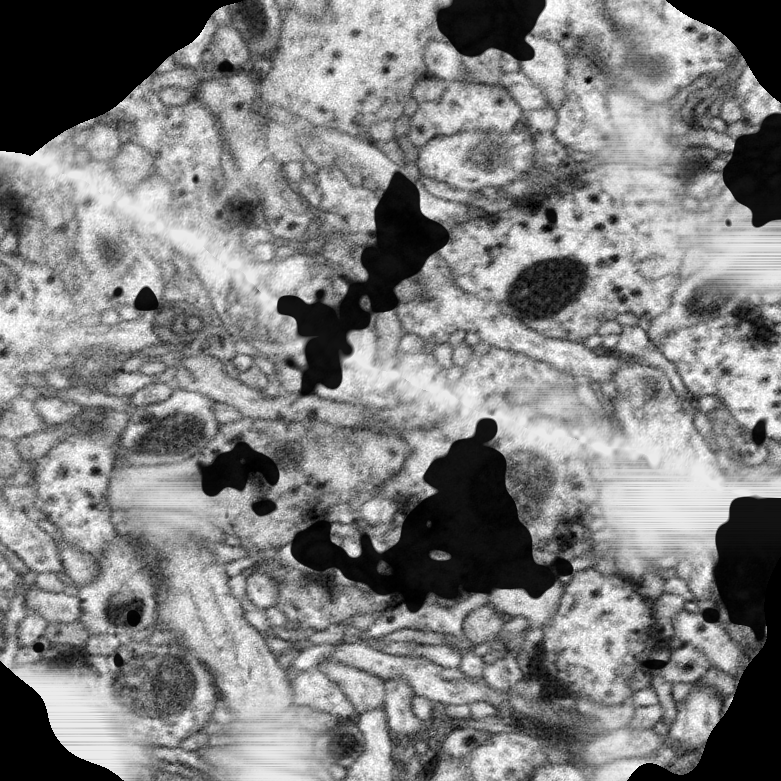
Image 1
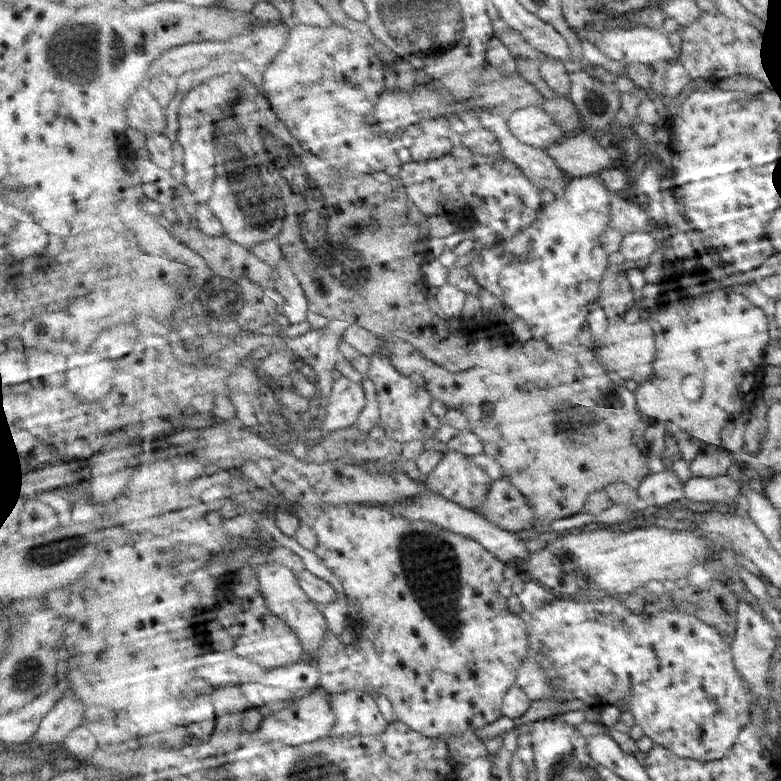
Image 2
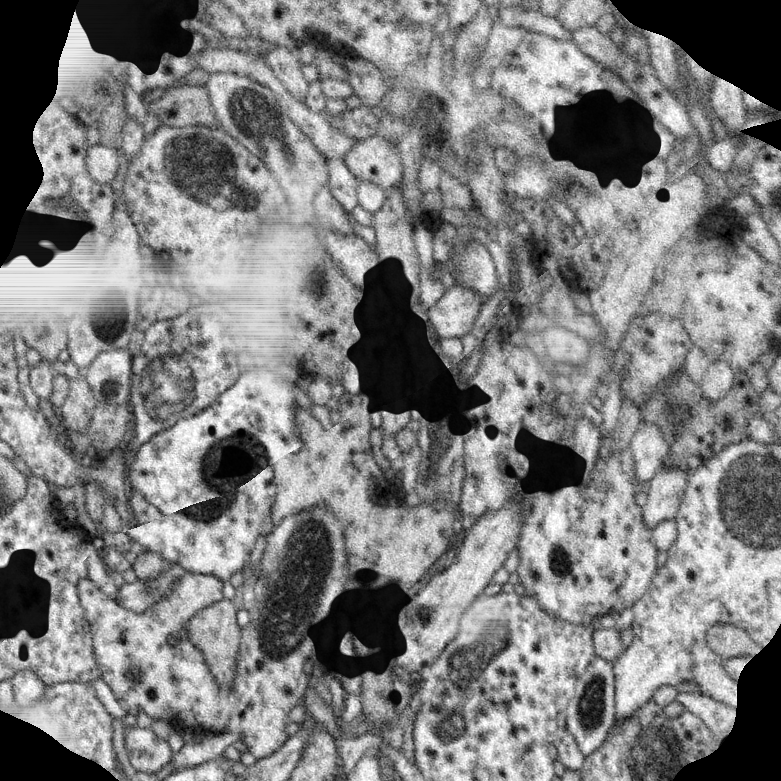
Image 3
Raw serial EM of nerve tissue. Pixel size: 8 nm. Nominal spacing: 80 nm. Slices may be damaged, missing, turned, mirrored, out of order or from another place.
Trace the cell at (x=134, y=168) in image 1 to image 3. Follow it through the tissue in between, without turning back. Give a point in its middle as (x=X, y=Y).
(x=586, y=8)

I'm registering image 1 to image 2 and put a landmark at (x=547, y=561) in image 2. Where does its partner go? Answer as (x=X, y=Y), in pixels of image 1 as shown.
(x=611, y=376)

